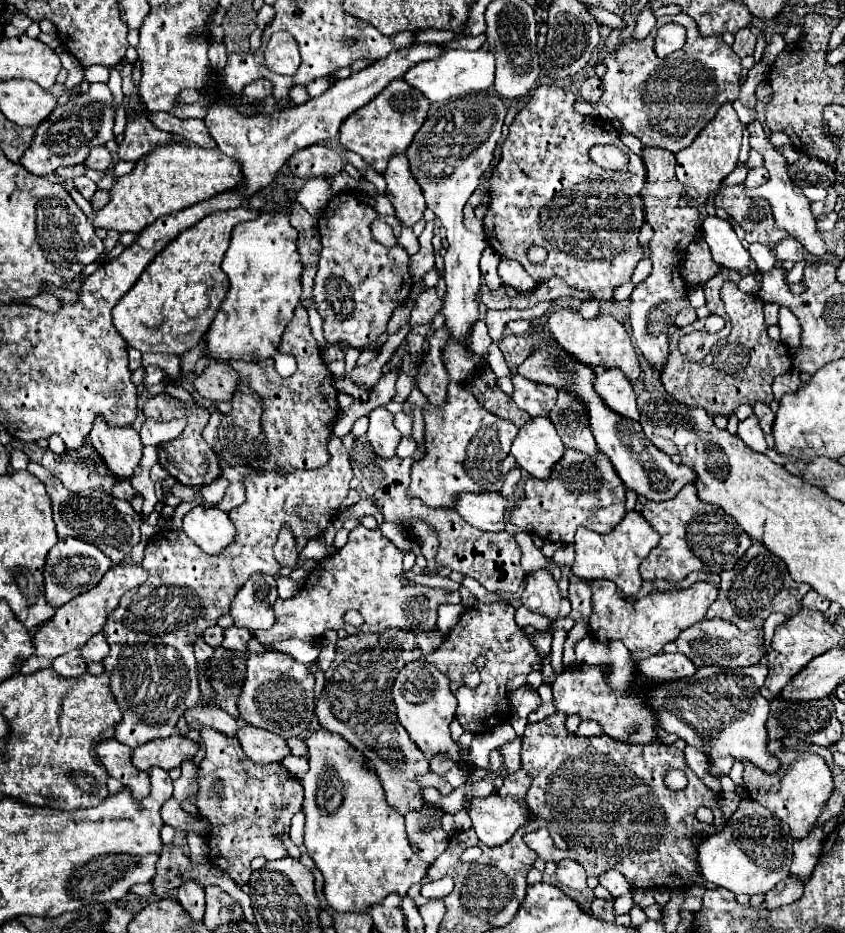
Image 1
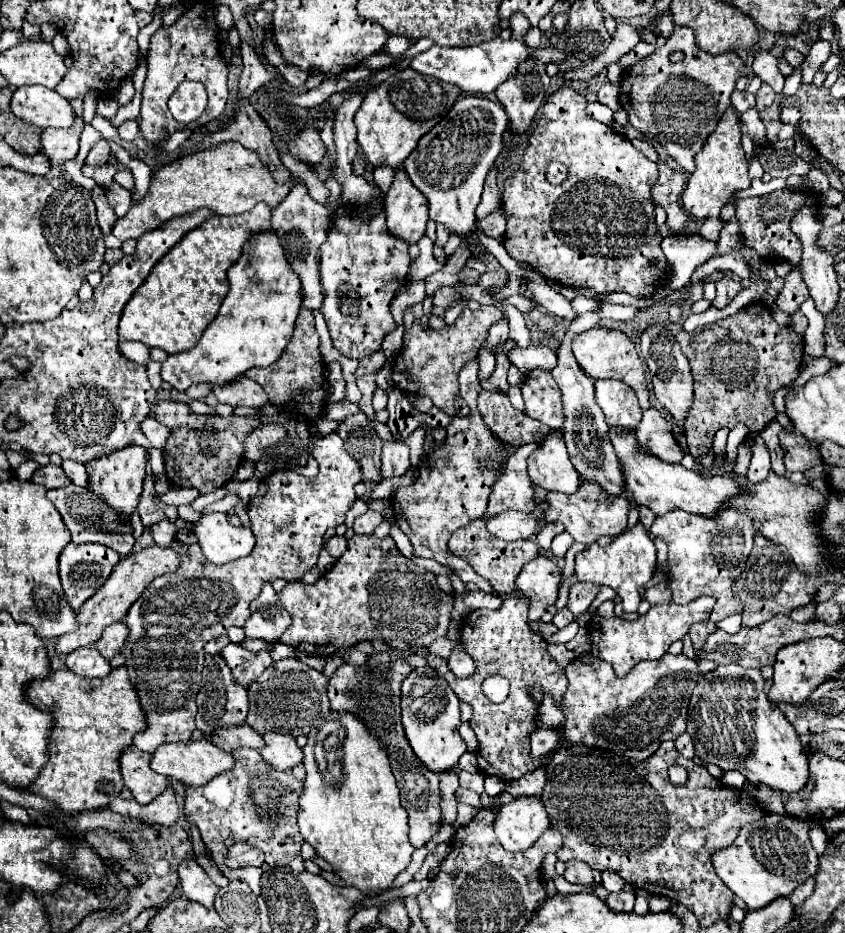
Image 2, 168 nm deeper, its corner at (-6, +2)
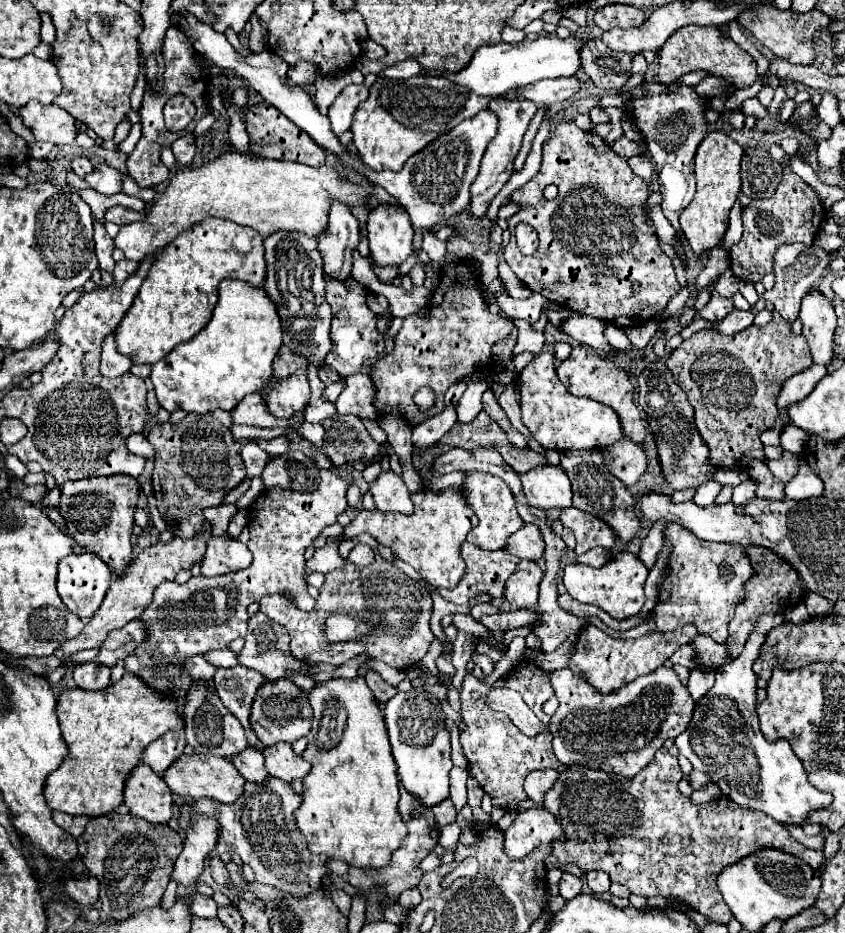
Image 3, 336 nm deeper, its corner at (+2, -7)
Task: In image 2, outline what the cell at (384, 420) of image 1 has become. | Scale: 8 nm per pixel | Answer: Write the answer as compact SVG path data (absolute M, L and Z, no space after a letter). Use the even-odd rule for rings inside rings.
M392 438L384 440L382 448L382 476L392 478L392 476L402 476L410 468L410 448L402 438Z

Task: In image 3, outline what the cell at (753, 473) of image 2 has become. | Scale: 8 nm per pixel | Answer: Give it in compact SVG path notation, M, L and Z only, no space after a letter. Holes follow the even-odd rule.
M744 481L744 483L740 483L738 487L734 487L732 503L734 503L734 505L744 505L748 499L752 499L752 497L754 497L756 487L758 487L758 485L756 485L754 481Z

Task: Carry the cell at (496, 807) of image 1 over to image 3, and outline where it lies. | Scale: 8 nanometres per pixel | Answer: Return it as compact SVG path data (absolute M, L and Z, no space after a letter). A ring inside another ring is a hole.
M528 809L516 815L514 825L504 833L504 851L512 859L522 859L538 845L566 839L558 819L546 809Z

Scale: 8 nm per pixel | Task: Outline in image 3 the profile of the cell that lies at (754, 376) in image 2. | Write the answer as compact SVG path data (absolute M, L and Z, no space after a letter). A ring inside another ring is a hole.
M778 313L770 323L750 325L734 335L724 335L714 327L700 329L666 361L696 411L696 427L710 449L712 465L722 469L748 469L754 459L766 463L760 435L778 419L776 395L786 379L808 365L812 365L808 343L802 335L794 335L790 323Z

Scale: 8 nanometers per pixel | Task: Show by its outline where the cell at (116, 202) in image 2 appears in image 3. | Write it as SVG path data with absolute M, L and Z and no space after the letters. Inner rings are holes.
M112 207L106 211L106 221L112 221L116 225L128 225L128 223L142 221L142 219L144 219L144 213L138 213L126 207Z

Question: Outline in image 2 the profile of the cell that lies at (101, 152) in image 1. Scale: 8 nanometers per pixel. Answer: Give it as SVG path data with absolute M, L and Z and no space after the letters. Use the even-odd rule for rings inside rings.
M102 138L102 140L98 140L98 142L92 146L92 150L90 150L88 158L86 158L86 164L90 164L90 166L102 166L102 164L108 164L108 162L110 162L110 156L112 156L110 146L108 146L108 142Z

